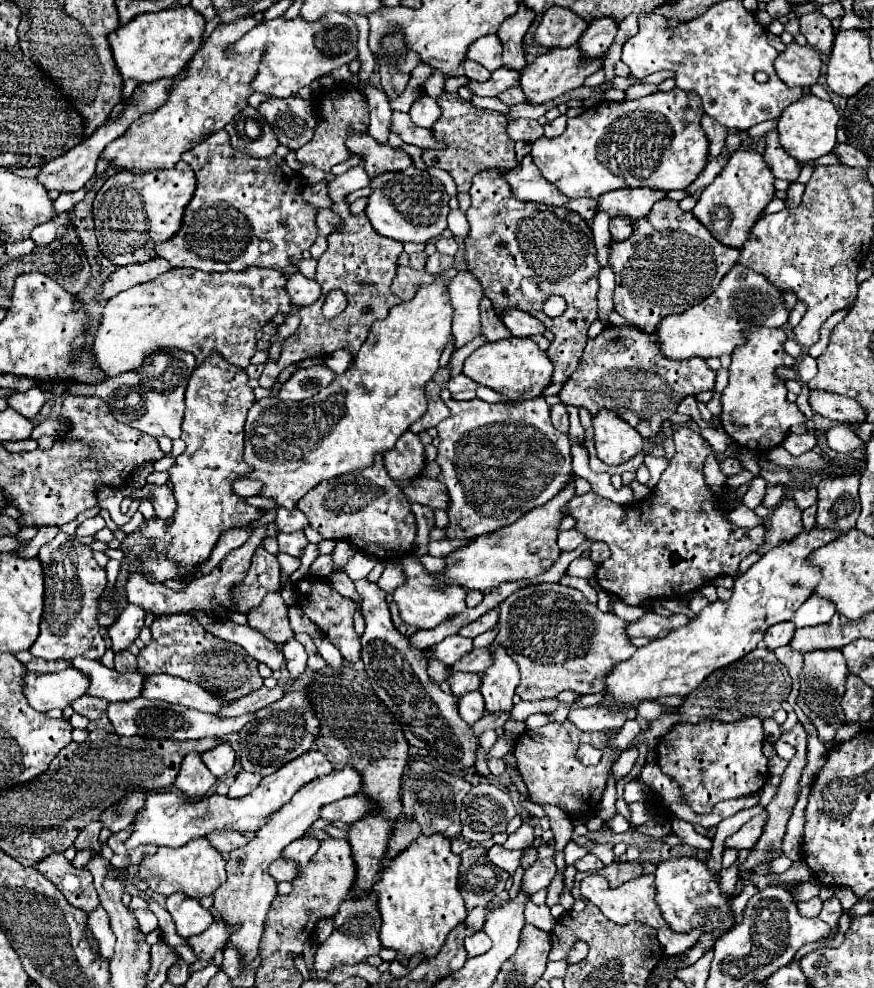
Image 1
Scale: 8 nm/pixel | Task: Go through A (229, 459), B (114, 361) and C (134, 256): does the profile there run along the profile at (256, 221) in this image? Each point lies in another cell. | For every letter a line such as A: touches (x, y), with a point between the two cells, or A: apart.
A: apart
B: touches (232, 270)
C: touches (185, 207)

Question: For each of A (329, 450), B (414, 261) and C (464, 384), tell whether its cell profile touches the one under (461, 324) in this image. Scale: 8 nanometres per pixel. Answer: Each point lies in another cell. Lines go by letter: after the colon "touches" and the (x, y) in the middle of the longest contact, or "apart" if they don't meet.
A: touches (450, 303)
B: apart
C: apart

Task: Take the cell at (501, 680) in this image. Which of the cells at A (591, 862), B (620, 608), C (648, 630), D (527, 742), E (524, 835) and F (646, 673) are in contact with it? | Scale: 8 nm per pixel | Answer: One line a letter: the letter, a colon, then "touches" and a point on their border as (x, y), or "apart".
A: apart
B: apart
C: apart
D: apart
E: apart
F: apart

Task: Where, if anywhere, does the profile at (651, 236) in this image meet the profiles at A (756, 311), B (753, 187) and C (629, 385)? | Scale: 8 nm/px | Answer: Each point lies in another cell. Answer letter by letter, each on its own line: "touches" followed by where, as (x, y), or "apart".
A: touches (698, 302)
B: touches (711, 233)
C: touches (643, 330)

